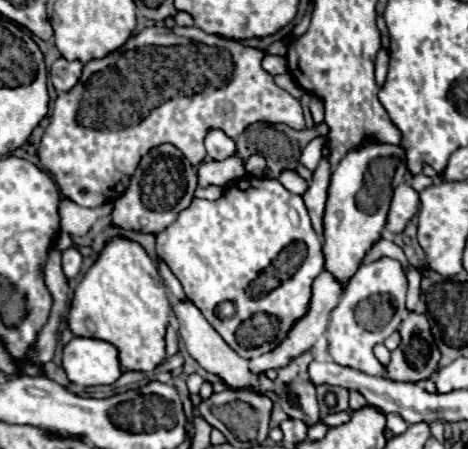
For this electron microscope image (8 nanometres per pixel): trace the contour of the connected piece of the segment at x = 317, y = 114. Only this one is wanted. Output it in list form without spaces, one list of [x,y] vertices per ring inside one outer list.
[[[318,97],[310,99],[310,111],[312,111],[314,125],[320,125],[324,121],[324,107],[322,107],[322,101]]]

